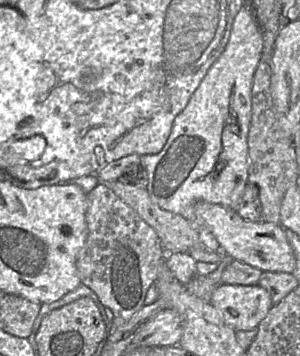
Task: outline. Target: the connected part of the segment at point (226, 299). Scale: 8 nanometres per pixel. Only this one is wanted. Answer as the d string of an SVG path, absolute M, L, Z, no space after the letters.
M220 284L210 303L235 331L257 328L274 306L269 292L260 285Z

